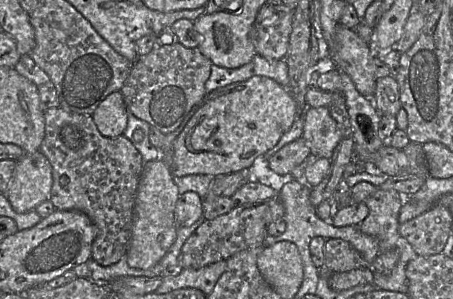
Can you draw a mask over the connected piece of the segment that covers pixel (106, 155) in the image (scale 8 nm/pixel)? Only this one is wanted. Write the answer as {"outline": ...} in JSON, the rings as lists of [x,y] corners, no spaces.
{"outline":[[[57,107],[46,110],[44,119],[45,136],[40,151],[52,167],[50,200],[57,210],[77,210],[89,217],[96,230],[91,258],[101,266],[111,266],[127,253],[130,244],[135,198],[145,164],[143,158],[124,134],[115,138],[103,136],[92,115],[71,113]]]}

